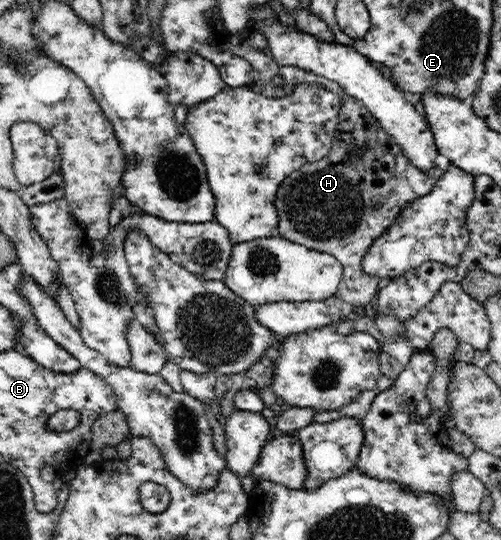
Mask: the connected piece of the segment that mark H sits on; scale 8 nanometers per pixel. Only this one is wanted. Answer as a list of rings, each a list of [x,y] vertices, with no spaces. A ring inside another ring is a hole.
[[[251,21],[246,23],[243,31],[230,36],[227,48],[253,67],[253,78],[246,84],[253,92],[284,97],[292,93],[296,84],[307,82],[317,83],[341,97],[339,126],[329,156],[304,164],[283,179],[275,195],[274,207],[278,211],[279,237],[310,250],[326,252],[341,263],[343,278],[337,296],[351,304],[358,313],[374,303],[379,292],[380,279],[365,274],[361,267],[371,244],[391,228],[409,202],[435,188],[444,170],[438,165],[427,172],[417,169],[395,139],[383,131],[371,112],[367,114],[367,107],[351,95],[347,96],[340,84],[299,67],[280,65],[272,55],[266,37]],[[275,76],[283,78],[284,87],[273,85]],[[355,148],[363,148],[363,160],[347,160],[347,152],[355,152]]]

